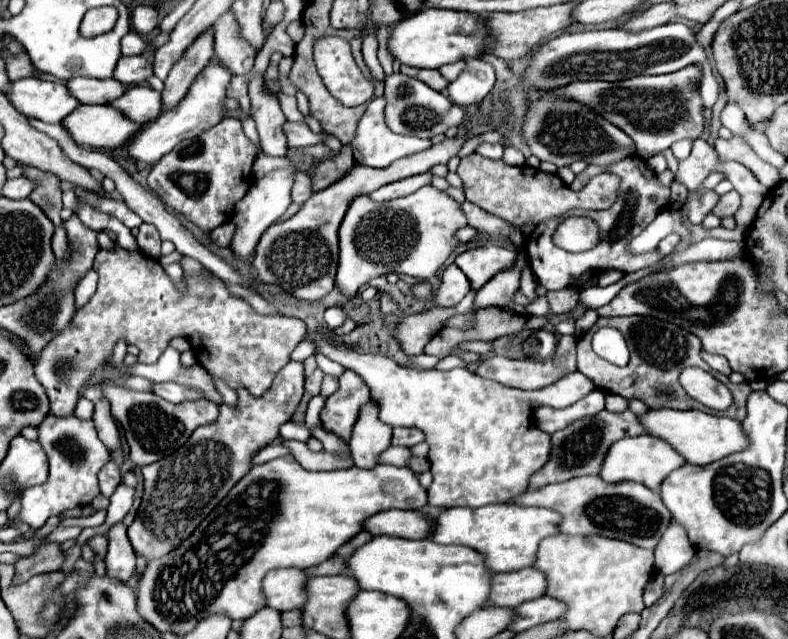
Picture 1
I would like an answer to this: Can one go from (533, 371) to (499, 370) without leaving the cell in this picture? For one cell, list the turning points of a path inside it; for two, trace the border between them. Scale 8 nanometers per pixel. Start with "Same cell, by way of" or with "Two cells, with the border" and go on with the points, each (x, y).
Same cell, by way of (506, 372)

